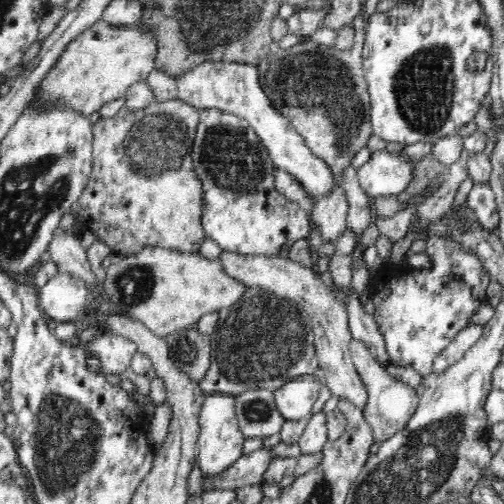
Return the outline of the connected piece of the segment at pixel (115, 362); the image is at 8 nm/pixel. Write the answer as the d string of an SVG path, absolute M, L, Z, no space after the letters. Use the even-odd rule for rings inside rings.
M107 332L98 334L88 342L84 349L87 357L98 357L101 362L100 372L117 374L130 368L132 357L137 352L137 345L128 338Z

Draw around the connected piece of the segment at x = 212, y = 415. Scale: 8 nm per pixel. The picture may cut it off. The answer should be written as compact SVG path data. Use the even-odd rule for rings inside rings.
M210 394L201 408L201 434L197 442L197 460L201 476L218 476L243 455L244 433L240 430L235 413L235 397Z

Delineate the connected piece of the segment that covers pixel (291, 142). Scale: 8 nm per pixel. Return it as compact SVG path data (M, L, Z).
M206 61L191 68L181 75L172 76L162 69L152 69L147 78L148 85L154 93L154 102L166 102L179 98L196 107L216 108L239 116L255 130L261 143L266 147L273 164L279 170L290 173L307 192L308 200L316 204L326 195L332 194L337 186L333 169L317 157L306 145L303 136L295 130L291 122L272 106L271 100L259 86L259 74L256 64L236 63L228 61Z

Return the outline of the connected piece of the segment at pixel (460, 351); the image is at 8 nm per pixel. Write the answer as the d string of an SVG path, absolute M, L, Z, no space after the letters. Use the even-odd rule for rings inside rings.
M470 324L466 328L463 328L453 342L448 344L447 348L444 348L433 364L433 372L441 373L449 366L452 366L456 361L461 360L462 356L480 340L484 327L479 324Z

